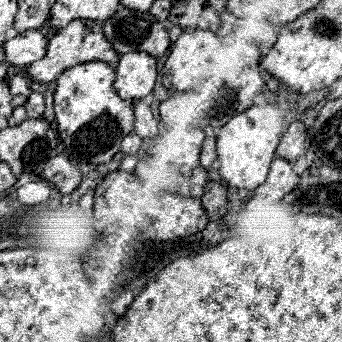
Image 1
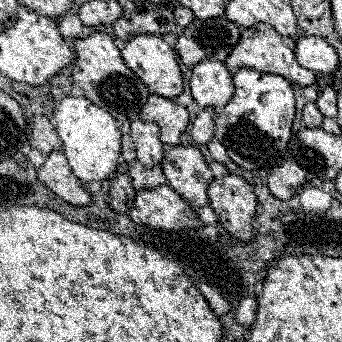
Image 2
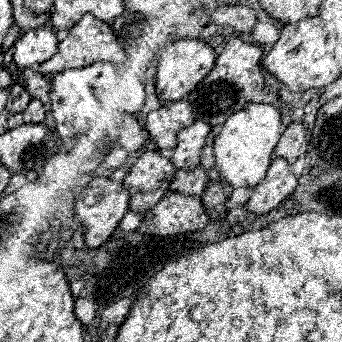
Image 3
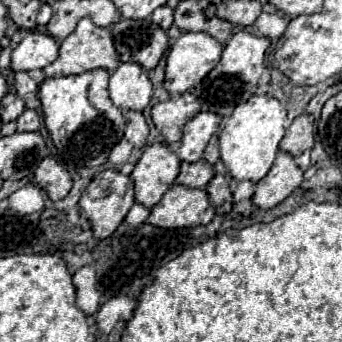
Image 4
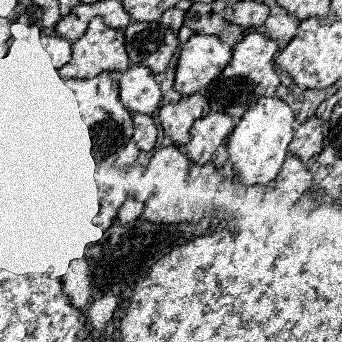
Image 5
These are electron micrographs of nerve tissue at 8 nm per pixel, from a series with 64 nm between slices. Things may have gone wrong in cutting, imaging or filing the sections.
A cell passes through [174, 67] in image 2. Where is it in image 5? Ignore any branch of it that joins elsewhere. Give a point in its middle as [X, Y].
[203, 57]

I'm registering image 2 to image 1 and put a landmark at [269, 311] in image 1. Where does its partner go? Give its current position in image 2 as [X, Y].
[67, 304]

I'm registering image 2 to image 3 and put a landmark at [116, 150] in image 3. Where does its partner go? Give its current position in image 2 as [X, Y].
[218, 144]

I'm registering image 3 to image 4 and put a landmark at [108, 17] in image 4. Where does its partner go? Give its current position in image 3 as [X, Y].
[114, 11]

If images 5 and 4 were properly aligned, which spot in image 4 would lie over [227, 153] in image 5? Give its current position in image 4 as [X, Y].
[218, 150]

